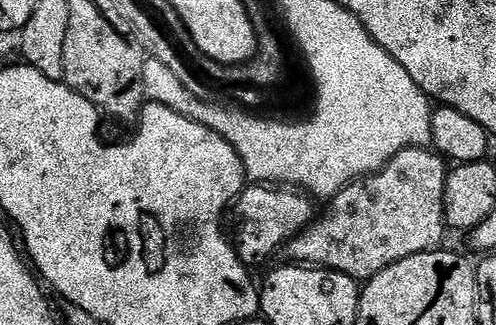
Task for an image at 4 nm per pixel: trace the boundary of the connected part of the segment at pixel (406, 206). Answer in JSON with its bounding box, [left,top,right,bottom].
[282,147,450,281]

